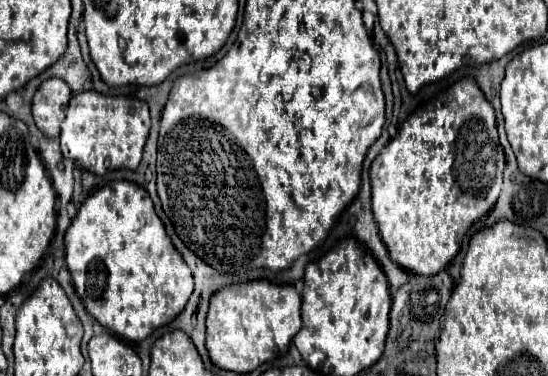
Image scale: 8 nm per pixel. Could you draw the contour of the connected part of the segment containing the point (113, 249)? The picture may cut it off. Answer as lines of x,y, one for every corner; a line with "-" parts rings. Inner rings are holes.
114,181
94,189
80,205
78,215
72,219
64,235
66,265
72,273
76,293
84,301
88,313
116,337
128,343
146,339
156,327
170,323
190,299
194,291
194,277
182,255
174,249
164,223
154,211
148,191
132,181

